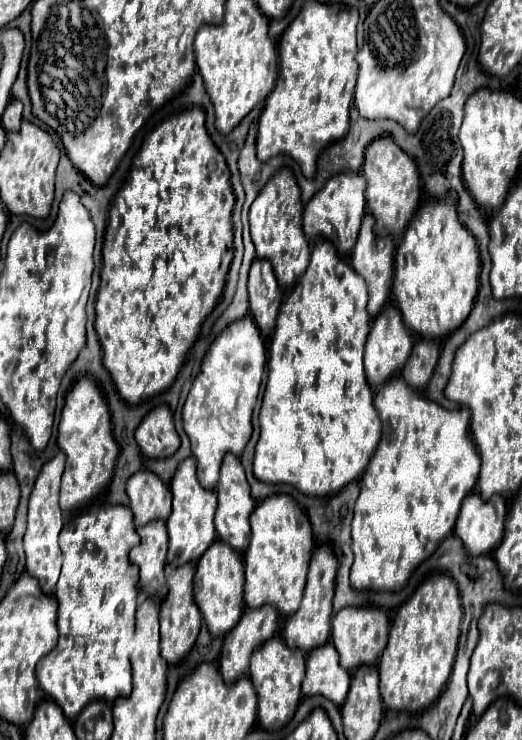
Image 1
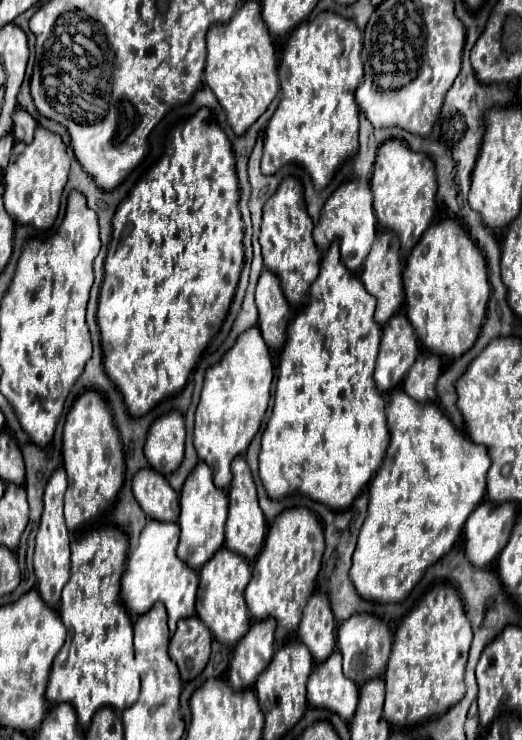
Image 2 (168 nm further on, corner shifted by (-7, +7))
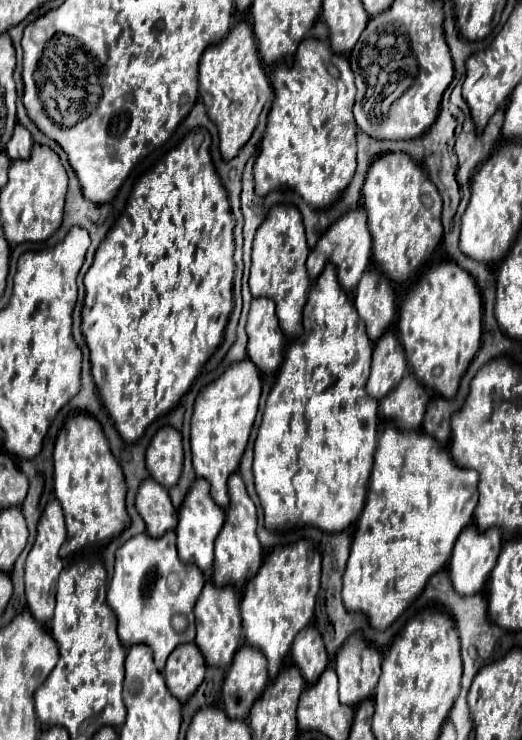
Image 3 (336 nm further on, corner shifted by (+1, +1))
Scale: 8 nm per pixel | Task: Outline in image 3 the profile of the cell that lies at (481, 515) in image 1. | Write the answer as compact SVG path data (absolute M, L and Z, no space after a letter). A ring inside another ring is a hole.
M474 525L464 527L454 545L448 565L454 589L460 595L474 595L484 591L500 549L500 531L484 531L484 535L480 535Z

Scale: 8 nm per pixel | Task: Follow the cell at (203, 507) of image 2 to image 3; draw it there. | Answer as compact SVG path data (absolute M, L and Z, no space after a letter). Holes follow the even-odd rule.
M196 477L192 483L190 491L186 493L180 509L178 509L178 527L176 527L176 547L178 547L178 557L182 563L196 565L204 575L212 571L212 561L214 561L214 539L220 533L224 525L224 511L212 501L210 497L210 485Z

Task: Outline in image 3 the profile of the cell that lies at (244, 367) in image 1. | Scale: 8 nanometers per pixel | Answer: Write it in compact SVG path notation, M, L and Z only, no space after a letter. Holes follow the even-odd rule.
M244 357L242 361L232 363L218 379L204 385L194 403L190 425L192 465L196 469L196 475L210 483L210 495L222 509L228 507L226 481L230 473L238 469L240 457L250 439L250 431L258 411L260 391L262 391L260 371L248 357Z

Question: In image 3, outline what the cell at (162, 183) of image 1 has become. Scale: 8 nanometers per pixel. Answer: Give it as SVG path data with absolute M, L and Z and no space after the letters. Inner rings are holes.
M192 129L182 143L172 149L150 173L146 173L139 178L137 183L128 197L126 209L120 217L120 221L116 221L116 225L108 231L106 239L102 241L102 245L96 251L94 263L90 267L90 271L84 277L84 285L86 285L86 297L84 297L84 311L82 311L82 333L86 339L86 345L90 349L90 361L92 361L92 377L94 383L98 387L98 393L102 397L104 407L108 409L120 437L126 443L134 443L142 437L142 433L146 431L146 427L160 415L166 415L168 411L172 411L178 401L182 399L182 395L190 389L192 381L196 379L200 367L206 363L206 359L216 351L216 347L222 341L224 335L224 327L228 321L228 315L232 311L232 283L234 283L234 219L232 219L232 211L230 211L230 201L228 201L228 193L212 165L212 155L210 155L210 133L206 129Z

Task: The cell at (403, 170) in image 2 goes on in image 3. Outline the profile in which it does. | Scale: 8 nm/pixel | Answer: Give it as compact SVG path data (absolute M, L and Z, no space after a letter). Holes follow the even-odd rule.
M384 153L376 157L372 167L368 169L366 183L362 187L362 205L368 213L368 229L372 235L372 261L382 269L382 273L388 275L392 281L408 281L412 279L422 265L430 259L436 245L442 237L442 199L436 195L436 187L428 179L428 173L422 165L418 165L410 155L406 153Z

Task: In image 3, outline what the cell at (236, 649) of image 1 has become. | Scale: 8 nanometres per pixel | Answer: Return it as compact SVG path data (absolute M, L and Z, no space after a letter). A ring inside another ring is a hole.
M242 645L228 667L222 685L222 703L232 719L248 717L254 699L268 685L268 669L262 651L252 645Z

